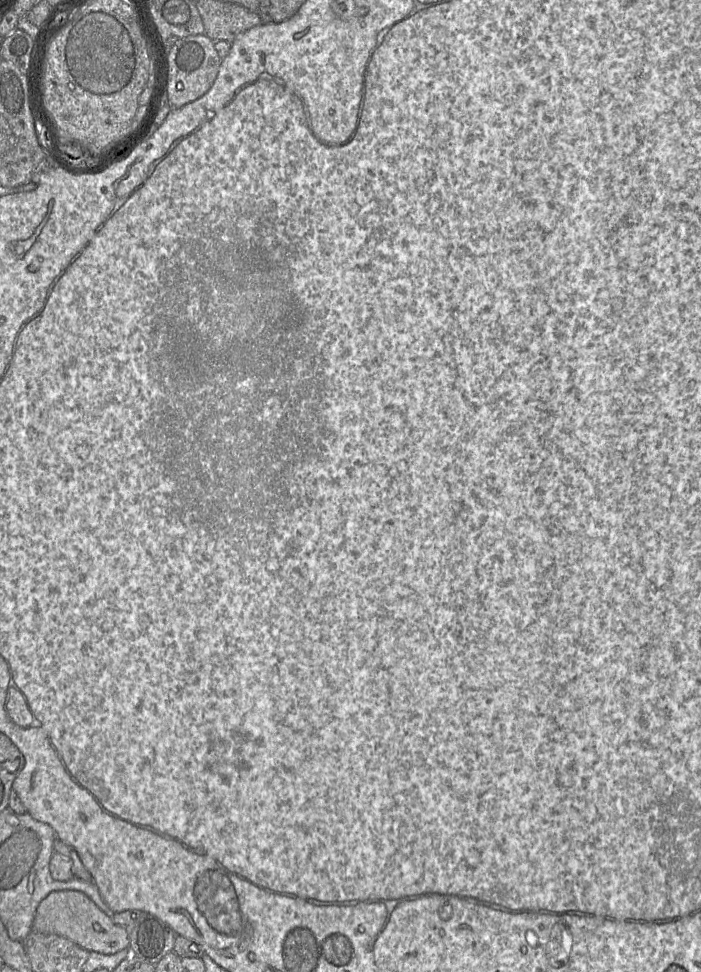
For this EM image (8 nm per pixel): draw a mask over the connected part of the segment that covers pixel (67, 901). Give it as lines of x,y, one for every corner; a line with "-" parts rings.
75,890
49,893
37,907
33,930
65,937
88,952
115,954
129,948
128,929
116,925
87,895

